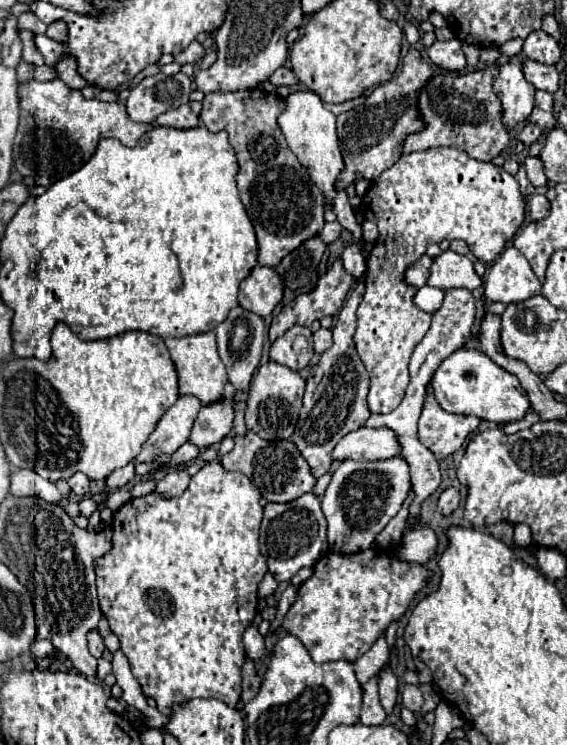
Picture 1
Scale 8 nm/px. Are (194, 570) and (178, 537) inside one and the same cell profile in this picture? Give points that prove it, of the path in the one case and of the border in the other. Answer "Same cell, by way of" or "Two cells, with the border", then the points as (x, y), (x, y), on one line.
Same cell, by way of (195, 556)

